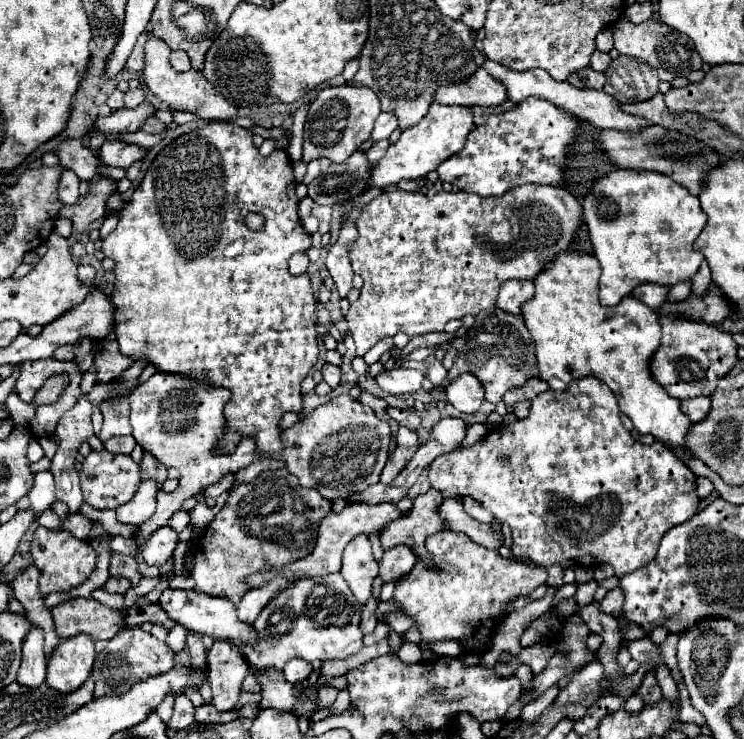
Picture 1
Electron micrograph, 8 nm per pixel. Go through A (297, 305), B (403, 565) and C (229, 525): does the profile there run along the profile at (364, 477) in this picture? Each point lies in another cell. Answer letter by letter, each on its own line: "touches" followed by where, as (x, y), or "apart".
A: touches (282, 446)
B: apart
C: touches (306, 486)

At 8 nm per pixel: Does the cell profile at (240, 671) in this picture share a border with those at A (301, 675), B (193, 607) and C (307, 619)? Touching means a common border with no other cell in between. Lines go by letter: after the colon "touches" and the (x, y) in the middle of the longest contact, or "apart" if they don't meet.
A: apart
B: touches (229, 640)
C: touches (243, 658)

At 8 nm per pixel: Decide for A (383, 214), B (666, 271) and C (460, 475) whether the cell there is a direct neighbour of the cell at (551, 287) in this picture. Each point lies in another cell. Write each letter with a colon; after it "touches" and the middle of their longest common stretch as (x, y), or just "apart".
A: touches (551, 261)
B: touches (598, 286)
C: touches (595, 378)

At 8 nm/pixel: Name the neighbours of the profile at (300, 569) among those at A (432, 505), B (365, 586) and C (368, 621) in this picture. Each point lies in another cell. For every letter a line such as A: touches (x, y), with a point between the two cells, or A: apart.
A: touches (390, 522)
B: touches (346, 546)
C: apart

